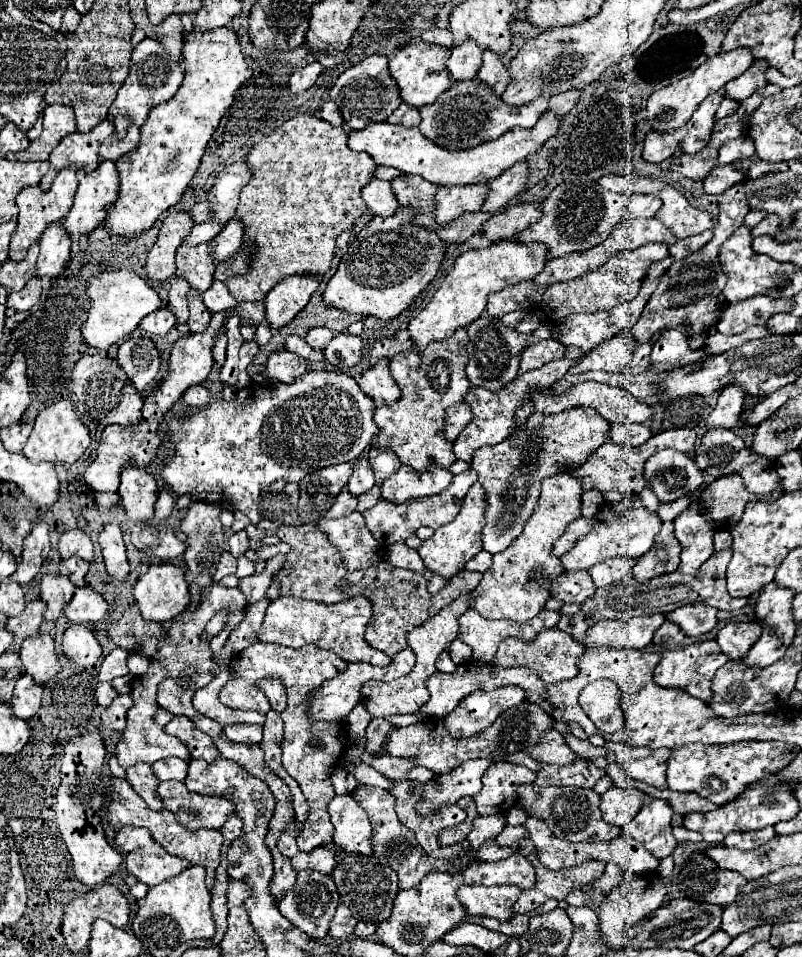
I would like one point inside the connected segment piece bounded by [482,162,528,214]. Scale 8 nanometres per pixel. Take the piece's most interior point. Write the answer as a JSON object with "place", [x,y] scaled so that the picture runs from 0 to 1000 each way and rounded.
{"place":[626,197]}

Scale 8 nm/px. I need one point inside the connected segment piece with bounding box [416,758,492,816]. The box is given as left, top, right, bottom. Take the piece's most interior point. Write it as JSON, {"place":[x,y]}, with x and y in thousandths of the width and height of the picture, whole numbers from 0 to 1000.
{"place":[577,816]}

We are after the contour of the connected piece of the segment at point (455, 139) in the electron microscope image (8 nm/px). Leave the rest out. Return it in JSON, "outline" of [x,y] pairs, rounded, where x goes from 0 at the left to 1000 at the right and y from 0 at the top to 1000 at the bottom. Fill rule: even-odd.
{"outline":[[[591,84],[566,86],[541,109],[524,113],[524,138],[541,150],[561,155],[561,157],[581,157],[606,146],[616,146],[638,134],[666,134],[671,123],[683,115],[683,100],[676,100],[656,111],[633,111],[616,98],[608,88]]]}

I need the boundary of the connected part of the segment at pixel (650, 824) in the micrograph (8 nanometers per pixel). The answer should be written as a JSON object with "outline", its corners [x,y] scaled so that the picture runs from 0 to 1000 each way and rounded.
{"outline":[[[813,836],[810,840],[800,842],[800,846],[786,857],[776,869],[788,874],[791,878],[800,880],[808,890],[818,897],[830,897],[840,890],[843,878],[838,874],[838,844],[828,836]]]}

